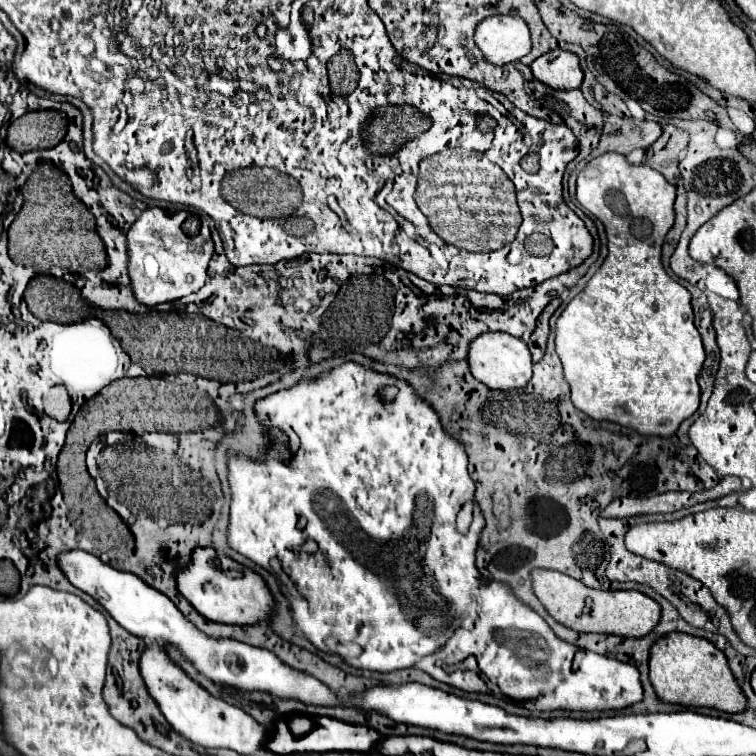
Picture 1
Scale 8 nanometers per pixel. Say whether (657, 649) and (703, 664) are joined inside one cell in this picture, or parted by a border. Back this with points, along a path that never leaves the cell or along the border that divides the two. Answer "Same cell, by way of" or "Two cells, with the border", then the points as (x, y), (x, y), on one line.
Same cell, by way of (676, 665)

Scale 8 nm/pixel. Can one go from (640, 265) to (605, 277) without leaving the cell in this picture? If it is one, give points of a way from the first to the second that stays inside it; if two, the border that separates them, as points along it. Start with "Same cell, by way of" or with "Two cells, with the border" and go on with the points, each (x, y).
Same cell, by way of (635, 269), (624, 275), (610, 283)

